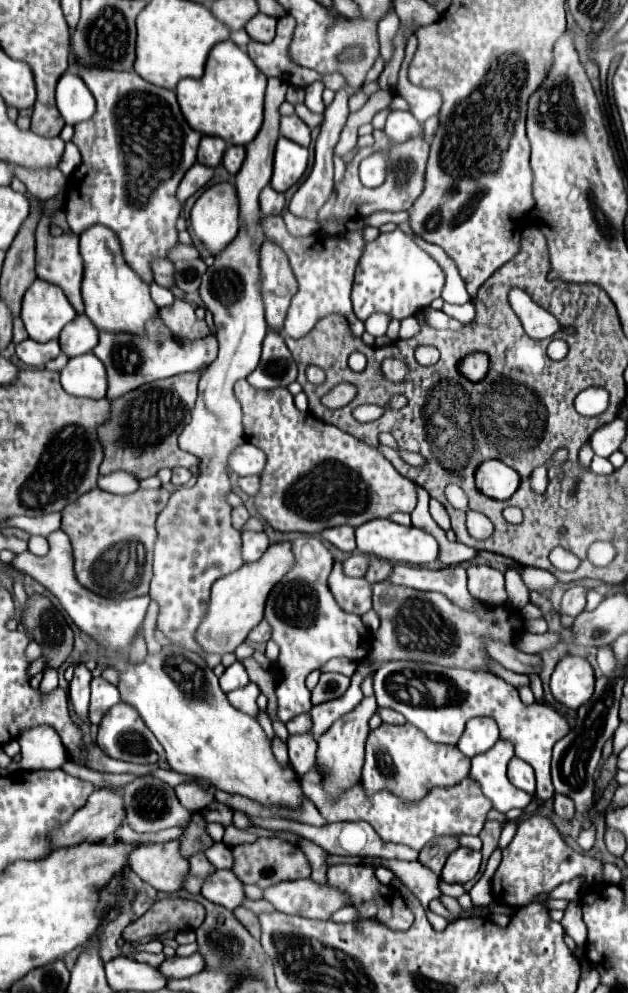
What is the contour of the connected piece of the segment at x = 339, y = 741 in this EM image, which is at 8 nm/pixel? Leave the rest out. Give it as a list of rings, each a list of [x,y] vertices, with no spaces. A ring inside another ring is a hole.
[[[375,696],[363,698],[351,712],[347,712],[339,722],[335,722],[317,742],[317,764],[319,770],[325,774],[325,790],[331,796],[339,796],[347,788],[359,782],[361,778],[361,768],[363,768],[363,758],[365,758],[365,740],[369,734],[369,718],[377,712],[377,702]]]

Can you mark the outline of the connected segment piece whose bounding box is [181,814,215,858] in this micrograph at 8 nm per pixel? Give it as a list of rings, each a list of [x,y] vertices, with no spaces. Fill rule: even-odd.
[[[195,814],[193,820],[189,822],[185,834],[181,836],[181,852],[183,852],[183,856],[189,858],[189,856],[193,856],[197,852],[205,852],[213,844],[215,842],[205,832],[205,820],[199,814]]]

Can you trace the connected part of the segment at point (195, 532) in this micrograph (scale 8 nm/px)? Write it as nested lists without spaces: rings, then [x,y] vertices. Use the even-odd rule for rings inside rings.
[[[239,228],[235,240],[215,254],[215,264],[203,274],[199,296],[213,314],[219,356],[201,374],[199,398],[191,422],[179,436],[179,448],[199,458],[199,476],[193,488],[173,492],[157,518],[155,576],[151,580],[149,596],[159,604],[157,628],[165,638],[185,650],[203,654],[195,640],[195,632],[205,618],[209,590],[215,580],[243,566],[241,532],[231,526],[231,506],[227,504],[227,494],[231,492],[227,474],[229,456],[245,444],[241,424],[243,412],[233,394],[233,384],[239,378],[247,378],[257,368],[261,342],[267,334],[261,300],[259,252],[253,248],[253,234],[249,234],[247,228]]]

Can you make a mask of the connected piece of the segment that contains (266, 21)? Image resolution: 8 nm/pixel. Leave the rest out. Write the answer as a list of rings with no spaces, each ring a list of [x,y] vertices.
[[[255,14],[247,22],[245,30],[257,42],[271,42],[275,38],[275,24],[277,24],[277,18],[271,18],[267,14]]]

